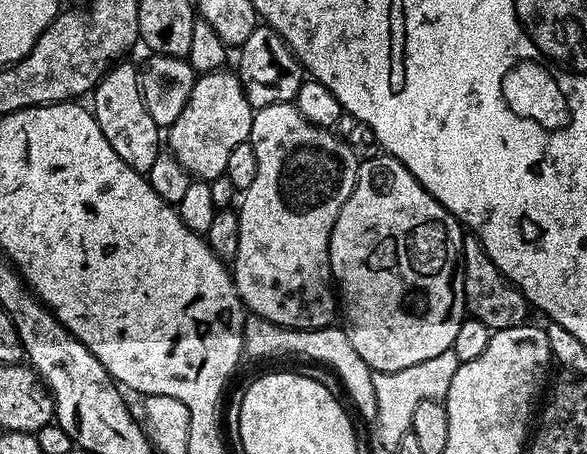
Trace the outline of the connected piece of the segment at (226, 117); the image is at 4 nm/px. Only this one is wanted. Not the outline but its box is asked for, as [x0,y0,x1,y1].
[166,70,253,182]

